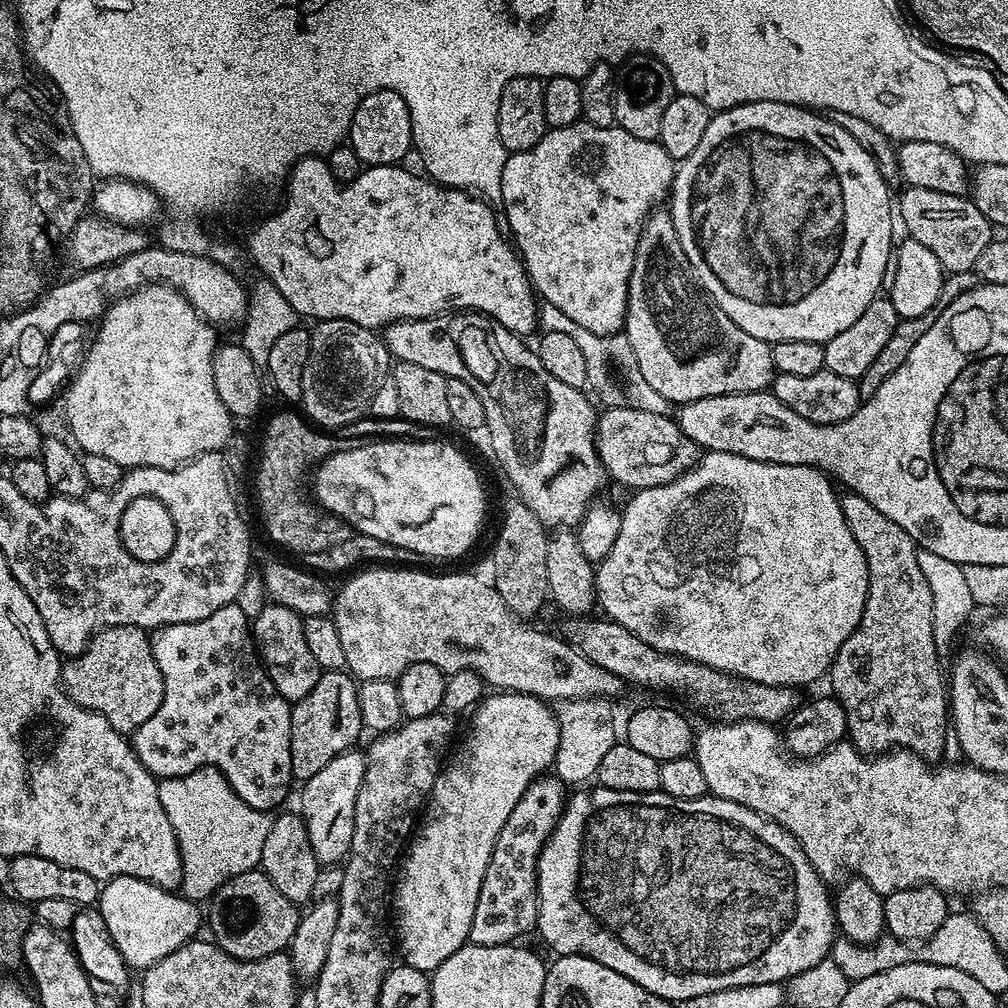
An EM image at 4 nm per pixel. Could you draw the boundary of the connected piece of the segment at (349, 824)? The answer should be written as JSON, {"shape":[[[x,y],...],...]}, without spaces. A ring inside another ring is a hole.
{"shape":[[[349,750],[338,754],[314,778],[303,781],[300,792],[299,815],[304,818],[306,834],[310,838],[310,846],[317,860],[324,866],[336,866],[347,857],[354,838],[354,810],[358,790],[362,786],[362,778],[368,765],[363,751]]]}

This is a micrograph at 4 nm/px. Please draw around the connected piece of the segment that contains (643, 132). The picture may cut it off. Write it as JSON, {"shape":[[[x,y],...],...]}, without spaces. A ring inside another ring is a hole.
{"shape":[[[647,54],[628,57],[619,65],[616,74],[616,93],[614,94],[615,127],[634,134],[634,138],[659,140],[662,130],[662,113],[677,95],[670,70],[658,62],[658,58]]]}

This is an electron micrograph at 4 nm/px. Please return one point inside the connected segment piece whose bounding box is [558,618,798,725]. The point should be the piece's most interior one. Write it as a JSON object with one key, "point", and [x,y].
{"point":[726,698]}

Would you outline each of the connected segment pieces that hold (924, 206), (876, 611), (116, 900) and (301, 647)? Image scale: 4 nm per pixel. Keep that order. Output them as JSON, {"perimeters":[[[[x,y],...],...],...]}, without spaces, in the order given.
{"perimeters":[[[[905,187],[903,191],[900,200],[898,196],[898,220],[899,223],[900,220],[904,223],[904,228],[908,231],[905,233],[911,239],[922,242],[926,250],[931,250],[945,273],[973,271],[982,250],[986,250],[986,246],[994,238],[994,225],[986,218],[986,214],[982,214],[982,210],[978,210],[978,206],[974,206],[974,202],[967,195],[938,194],[938,190],[910,187]]],[[[845,491],[840,496],[840,505],[842,506],[842,514],[846,518],[846,526],[850,526],[850,534],[854,534],[854,542],[858,542],[868,567],[868,593],[862,610],[862,618],[858,622],[854,634],[850,634],[850,638],[846,638],[846,642],[842,642],[842,650],[838,650],[830,669],[830,677],[832,676],[831,695],[842,706],[842,710],[846,710],[847,739],[859,752],[865,754],[883,754],[893,750],[907,750],[915,756],[920,756],[923,760],[935,762],[944,752],[944,743],[950,740],[950,692],[946,687],[945,673],[944,676],[940,673],[942,659],[935,652],[934,626],[932,625],[934,622],[934,603],[929,583],[926,582],[925,575],[922,574],[921,567],[918,566],[918,558],[916,557],[918,545],[910,538],[910,534],[906,534],[906,530],[902,530],[902,526],[898,526],[898,522],[890,522],[890,518],[886,518],[886,514],[882,514],[882,510],[874,510],[874,506],[870,506],[870,502],[866,502],[866,498],[857,496],[855,492]]],[[[116,876],[113,880],[107,881],[100,889],[98,907],[106,922],[106,930],[110,930],[110,939],[114,946],[118,946],[118,954],[122,954],[122,958],[132,970],[154,966],[166,954],[172,954],[174,950],[188,943],[199,933],[196,931],[202,928],[202,908],[197,901],[167,888],[160,888],[150,880],[133,876]]],[[[268,602],[265,605],[250,624],[256,651],[260,653],[264,669],[274,682],[278,694],[282,694],[289,702],[306,698],[306,694],[314,690],[314,682],[318,682],[322,669],[318,662],[314,662],[314,654],[310,654],[306,646],[303,619],[297,612],[281,604]]]]}

